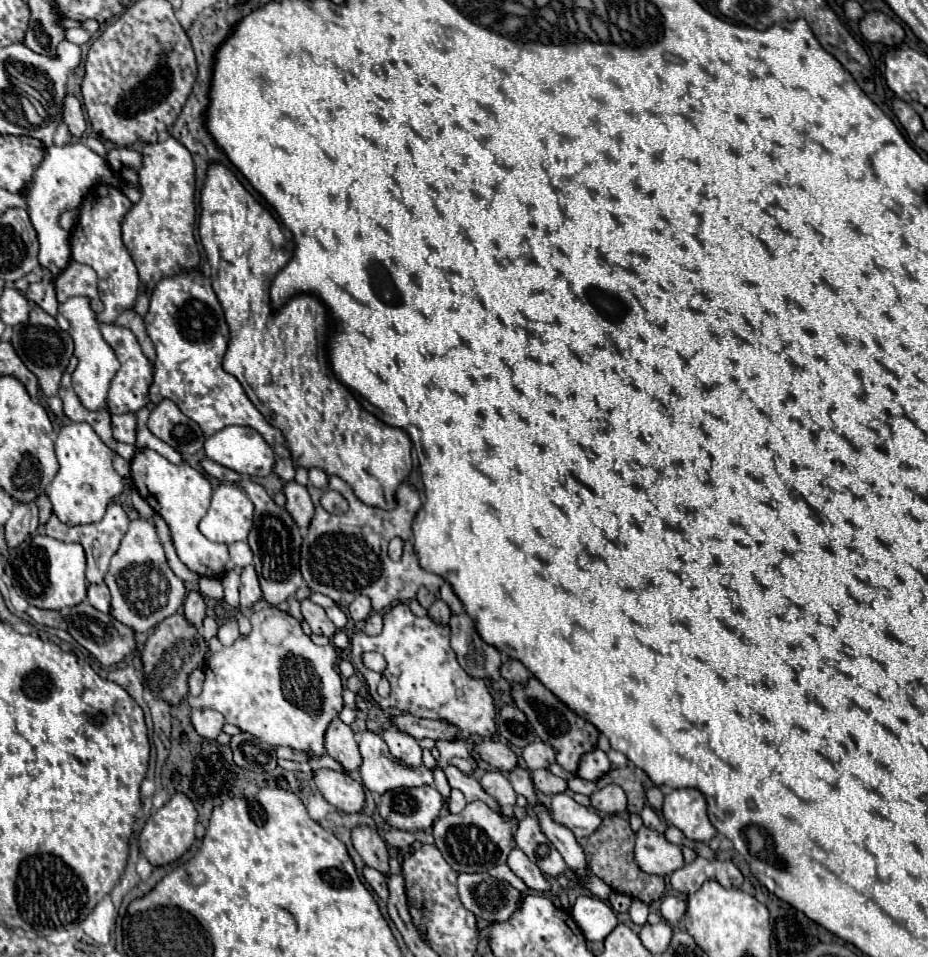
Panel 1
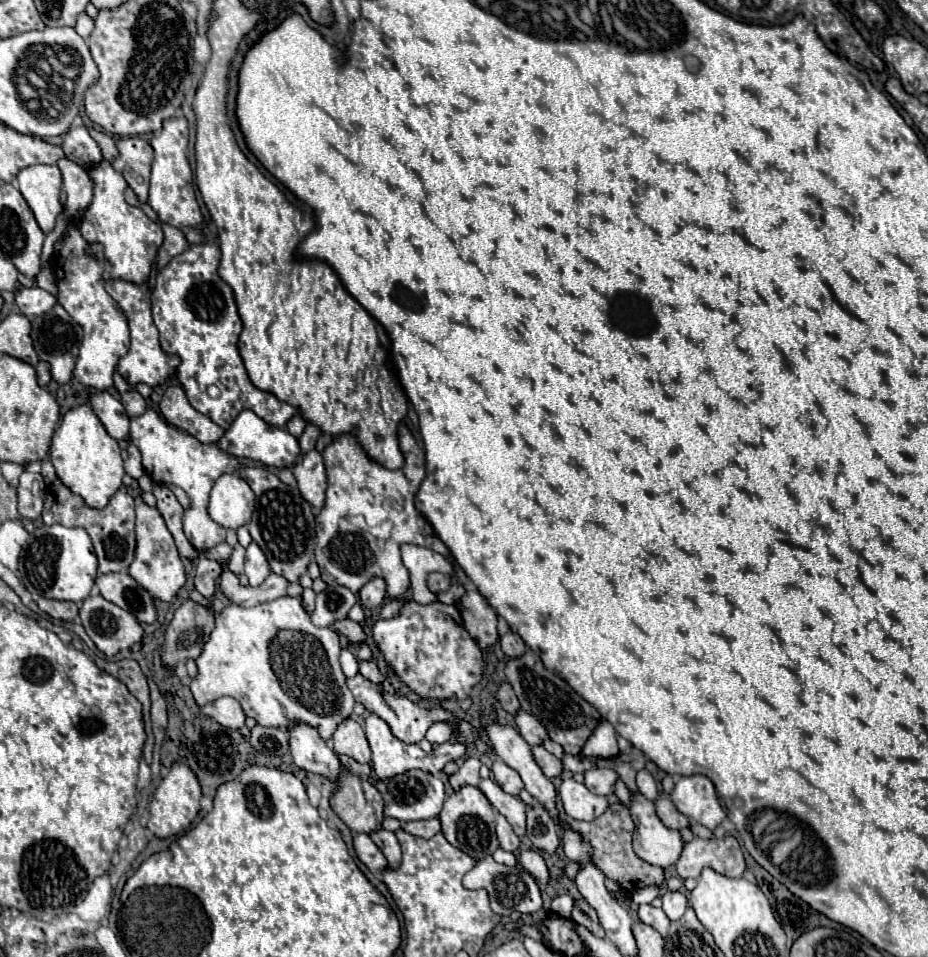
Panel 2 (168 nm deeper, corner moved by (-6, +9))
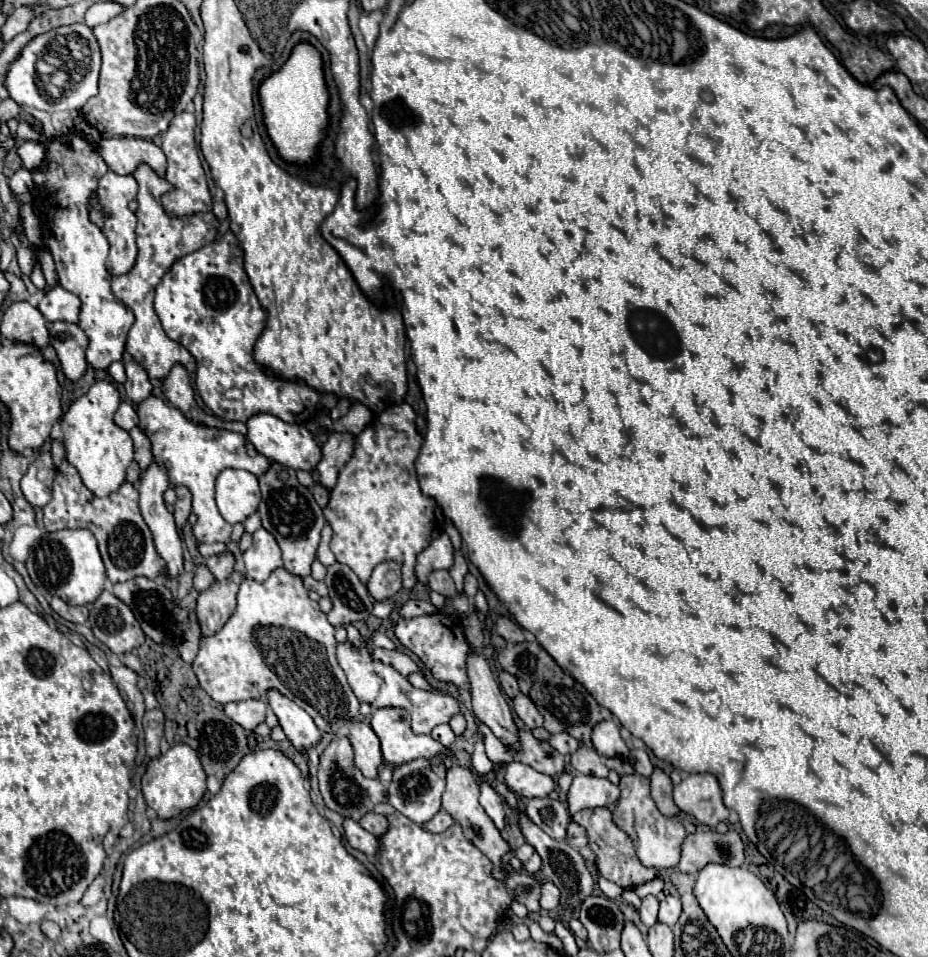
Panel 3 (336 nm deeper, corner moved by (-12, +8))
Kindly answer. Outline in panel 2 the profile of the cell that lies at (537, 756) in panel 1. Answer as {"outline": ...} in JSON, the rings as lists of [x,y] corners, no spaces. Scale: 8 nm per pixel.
{"outline":[[[519,710],[519,712],[515,714],[515,724],[517,724],[521,736],[525,738],[525,742],[531,744],[531,746],[533,746],[533,744],[541,744],[541,742],[547,738],[545,726],[543,726],[537,718],[533,718],[531,714],[527,714],[527,712],[523,712],[523,710]]]}

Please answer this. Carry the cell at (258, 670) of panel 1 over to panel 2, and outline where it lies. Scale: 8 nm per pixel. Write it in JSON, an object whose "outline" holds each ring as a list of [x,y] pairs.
{"outline":[[[283,596],[267,604],[243,608],[229,602],[215,620],[215,630],[205,642],[197,662],[197,676],[191,680],[191,692],[199,706],[221,696],[233,696],[241,702],[243,712],[255,718],[261,726],[289,728],[289,720],[305,720],[313,724],[323,740],[329,740],[341,720],[353,712],[353,696],[345,684],[345,674],[339,664],[339,636],[331,628],[317,628],[303,606],[301,596]]]}

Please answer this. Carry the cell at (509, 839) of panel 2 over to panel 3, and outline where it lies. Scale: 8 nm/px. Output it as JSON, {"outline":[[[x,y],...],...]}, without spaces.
{"outline":[[[479,783],[481,789],[481,805],[487,811],[487,815],[491,817],[491,821],[495,823],[495,827],[499,831],[503,831],[507,827],[507,809],[505,809],[505,801],[501,795],[497,795],[487,783]]]}

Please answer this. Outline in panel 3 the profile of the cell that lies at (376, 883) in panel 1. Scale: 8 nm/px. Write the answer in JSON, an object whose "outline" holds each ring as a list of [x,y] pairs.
{"outline":[[[345,819],[343,827],[345,827],[347,843],[349,843],[353,849],[357,849],[357,851],[361,851],[361,853],[365,853],[365,855],[371,855],[371,857],[377,853],[377,849],[379,849],[379,839],[373,837],[369,831],[365,831],[359,823],[355,823],[353,819]]]}

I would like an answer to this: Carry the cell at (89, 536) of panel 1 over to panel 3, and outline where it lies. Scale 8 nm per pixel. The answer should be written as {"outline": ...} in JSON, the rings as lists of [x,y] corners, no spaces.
{"outline":[[[63,461],[57,467],[55,483],[53,483],[53,499],[43,507],[43,523],[47,531],[85,527],[89,529],[97,543],[107,569],[107,577],[111,583],[129,581],[137,575],[155,579],[163,573],[163,559],[157,555],[149,527],[145,525],[139,505],[139,493],[131,483],[123,483],[121,489],[105,499],[95,497],[83,483],[73,465]]]}

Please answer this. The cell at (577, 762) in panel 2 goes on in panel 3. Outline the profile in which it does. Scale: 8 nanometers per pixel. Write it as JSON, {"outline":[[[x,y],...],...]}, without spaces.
{"outline":[[[557,733],[557,735],[551,737],[549,743],[551,743],[553,749],[557,749],[559,753],[563,753],[565,757],[569,757],[571,753],[575,753],[581,747],[581,743],[575,737],[571,737],[569,733]]]}

